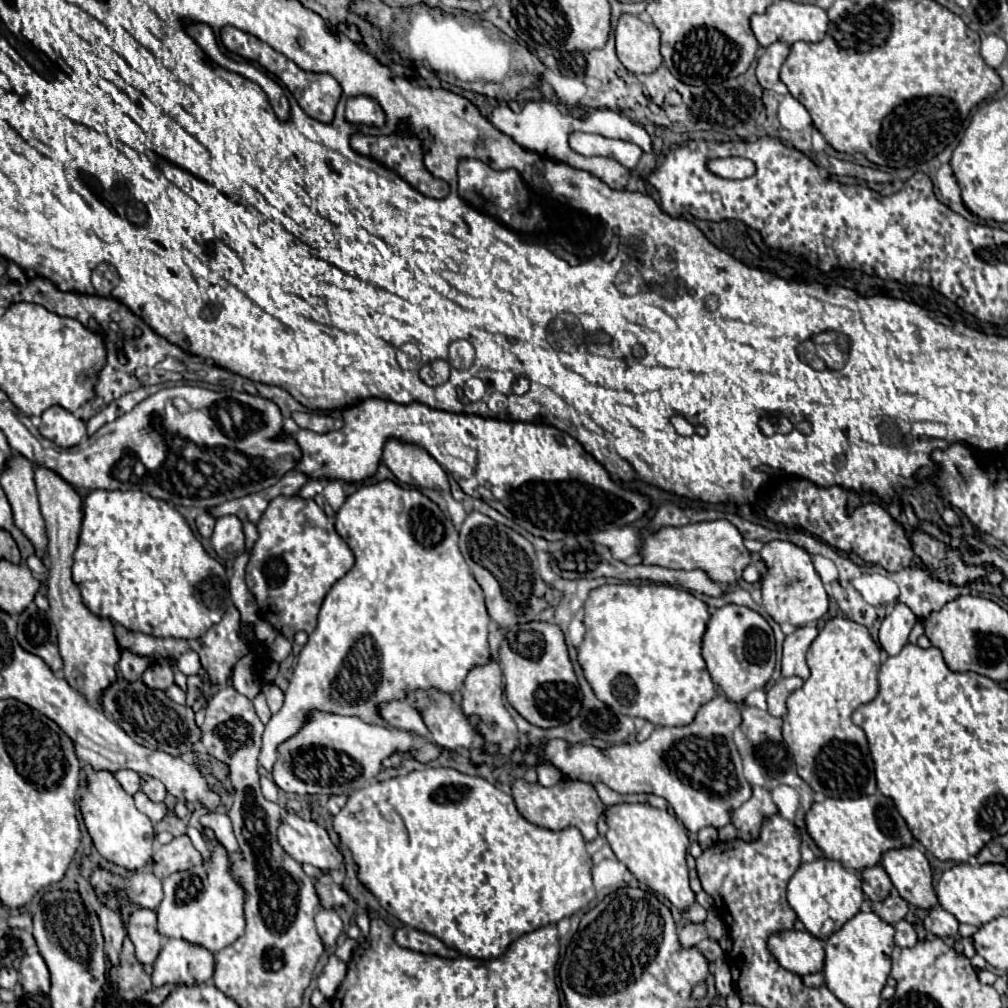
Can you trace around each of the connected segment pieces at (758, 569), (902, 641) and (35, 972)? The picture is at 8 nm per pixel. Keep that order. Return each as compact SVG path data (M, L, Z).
M758 561L756 564L750 564L746 569L744 569L742 578L748 583L758 582L760 579L760 575L762 576L767 570L764 562Z
M896 603L892 613L888 613L880 627L880 647L888 651L888 655L900 653L900 649L908 643L908 635L916 623L916 615L904 605Z
M40 953L22 957L20 975L22 975L20 983L26 993L46 995L50 991L50 973L48 973L48 967Z

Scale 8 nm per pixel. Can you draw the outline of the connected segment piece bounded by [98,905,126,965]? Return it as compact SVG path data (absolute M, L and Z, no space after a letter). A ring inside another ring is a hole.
M108 905L100 907L98 917L100 917L100 925L102 925L102 935L104 935L104 941L106 941L106 955L108 955L110 963L116 965L120 949L122 949L122 941L126 937L126 931L122 927L122 919Z

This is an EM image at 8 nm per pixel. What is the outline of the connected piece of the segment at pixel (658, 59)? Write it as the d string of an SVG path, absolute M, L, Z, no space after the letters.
M622 15L616 25L616 53L630 73L654 73L662 65L660 31L636 15Z

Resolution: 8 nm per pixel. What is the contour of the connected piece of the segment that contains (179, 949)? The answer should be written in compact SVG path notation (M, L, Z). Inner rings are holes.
M166 939L152 973L154 987L164 983L206 983L214 975L214 955L184 939Z

